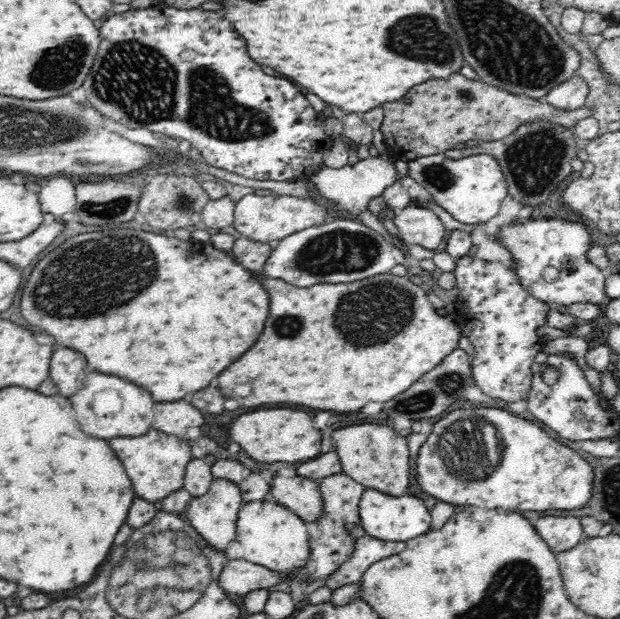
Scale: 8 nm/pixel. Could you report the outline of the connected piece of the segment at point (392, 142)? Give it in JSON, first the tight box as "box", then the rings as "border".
{"box":[380,72,594,161],"border":[[[460,72],[453,73],[444,79],[429,79],[423,84],[417,84],[401,100],[385,103],[381,107],[384,110],[384,119],[380,130],[384,136],[388,153],[397,161],[410,161],[419,157],[444,154],[457,142],[501,140],[515,132],[522,124],[535,122],[535,120],[546,120],[560,124],[565,128],[572,128],[580,120],[591,117],[594,111],[593,107],[585,106],[581,106],[577,110],[561,110],[547,100],[514,95],[507,92],[506,89],[500,89],[485,81],[479,81],[479,78],[466,78]]]}

